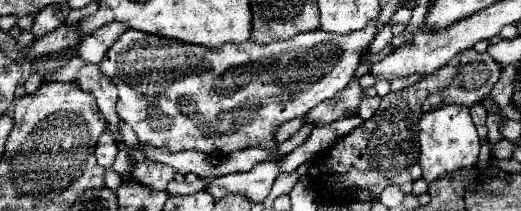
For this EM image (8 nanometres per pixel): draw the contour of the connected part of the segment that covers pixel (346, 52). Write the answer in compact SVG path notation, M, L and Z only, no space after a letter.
M370 20L366 28L350 32L346 36L326 32L322 28L298 34L290 40L272 44L222 44L220 48L208 48L198 44L186 44L180 40L168 40L164 36L144 34L138 30L126 30L100 62L100 70L118 86L116 112L120 120L128 122L140 144L152 144L170 152L198 150L202 154L232 154L244 148L268 148L276 150L276 130L314 108L318 102L332 98L354 76L364 48L376 36L376 20Z

